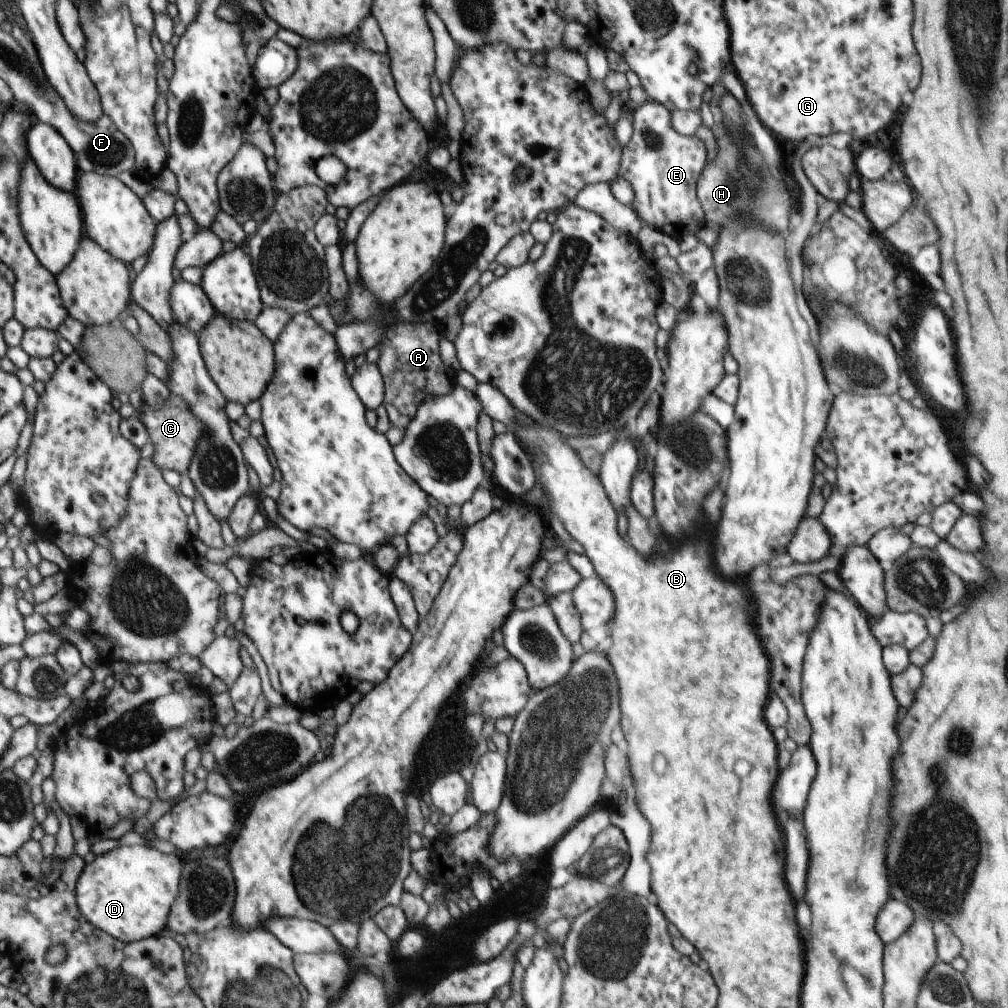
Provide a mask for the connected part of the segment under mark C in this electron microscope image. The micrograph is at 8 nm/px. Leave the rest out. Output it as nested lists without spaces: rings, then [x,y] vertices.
[[[172,395],[163,408],[144,404],[138,418],[146,425],[149,440],[154,444],[152,460],[160,470],[176,470],[188,474],[188,469],[198,441],[205,432],[205,424],[191,411],[189,404],[180,396]]]

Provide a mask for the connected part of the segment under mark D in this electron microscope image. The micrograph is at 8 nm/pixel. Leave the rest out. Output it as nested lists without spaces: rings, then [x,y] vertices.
[[[144,845],[119,846],[97,856],[94,861],[84,867],[78,879],[75,888],[78,908],[96,928],[125,943],[141,941],[158,933],[166,933],[168,914],[178,896],[180,874],[183,869],[178,856],[181,855],[162,853],[153,846]]]

